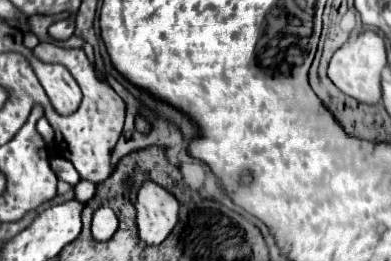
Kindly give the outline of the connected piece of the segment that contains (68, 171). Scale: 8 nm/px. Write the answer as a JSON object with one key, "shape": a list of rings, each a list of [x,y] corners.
{"shape":[[[53,157],[51,159],[51,169],[55,171],[55,175],[61,179],[61,181],[67,181],[69,185],[75,185],[79,181],[79,173],[75,171],[73,163],[67,161],[65,157]]]}

